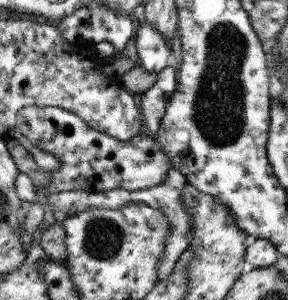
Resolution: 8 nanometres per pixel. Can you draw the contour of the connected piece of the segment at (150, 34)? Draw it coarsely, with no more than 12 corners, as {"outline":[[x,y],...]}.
{"outline":[[143,23],[135,34],[142,70],[166,68],[171,44]]}

